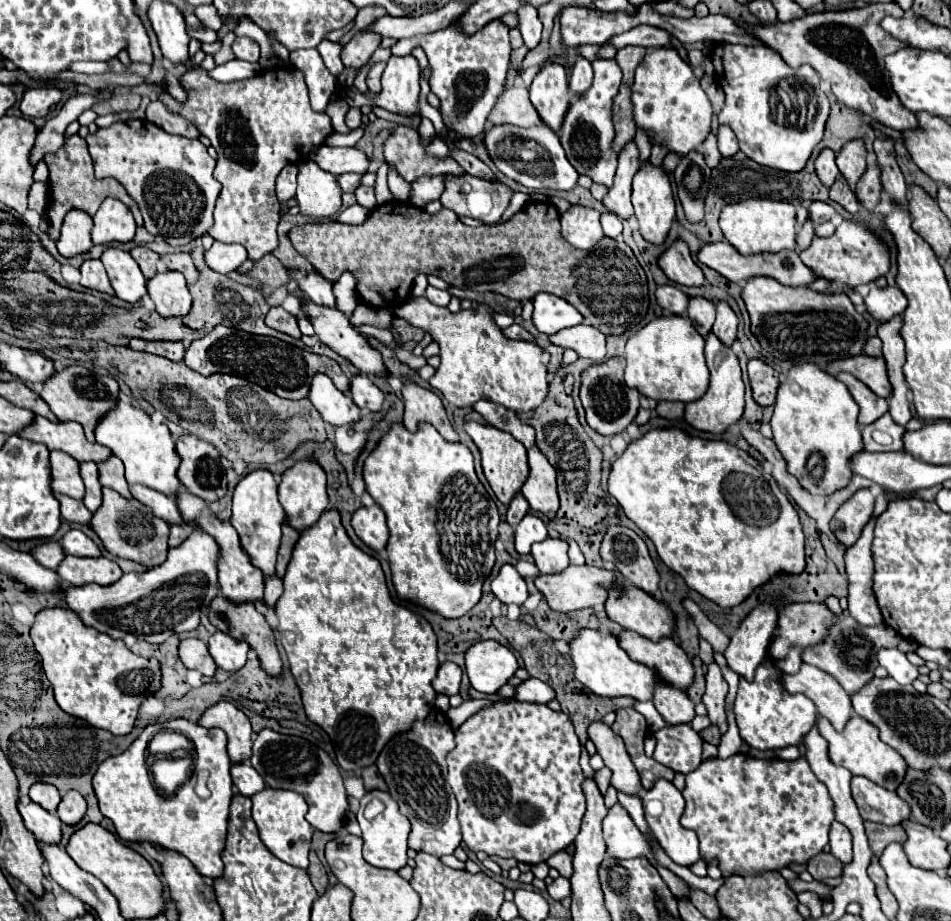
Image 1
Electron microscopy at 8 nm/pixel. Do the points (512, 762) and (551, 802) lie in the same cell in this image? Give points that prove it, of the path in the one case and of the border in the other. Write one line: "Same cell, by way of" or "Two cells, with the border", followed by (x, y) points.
Same cell, by way of (513, 774), (523, 796)

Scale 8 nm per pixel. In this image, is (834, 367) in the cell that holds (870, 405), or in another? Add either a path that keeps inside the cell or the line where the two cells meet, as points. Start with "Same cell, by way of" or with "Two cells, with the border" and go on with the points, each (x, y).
Two cells, with the border (836, 376), (842, 372), (851, 373), (851, 375), (854, 375), (859, 381), (867, 385), (873, 393), (876, 393), (879, 397), (888, 398)

